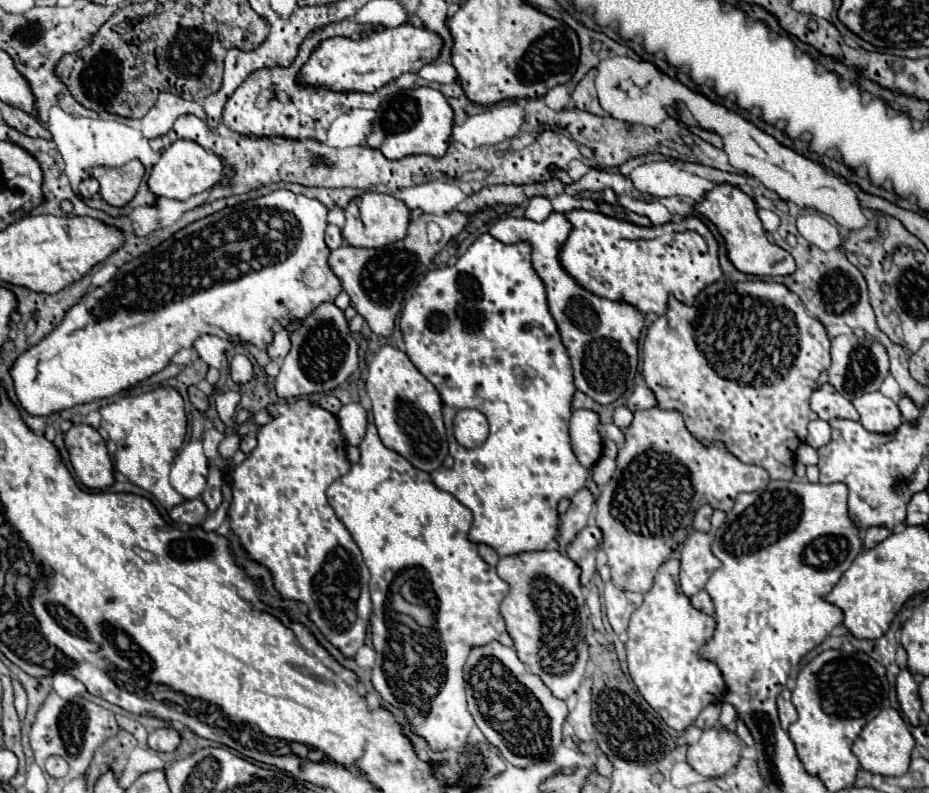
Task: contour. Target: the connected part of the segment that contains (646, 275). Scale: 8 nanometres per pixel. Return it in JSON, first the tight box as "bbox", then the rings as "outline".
{"bbox":[558,209,722,315],"outline":[[[586,209],[568,211],[564,217],[572,223],[572,231],[558,253],[562,269],[586,291],[610,301],[628,303],[644,315],[664,313],[670,295],[692,305],[694,297],[706,285],[722,277],[718,243],[708,233],[704,239],[696,231],[678,231],[672,223],[662,227],[638,227],[630,221]]]}

